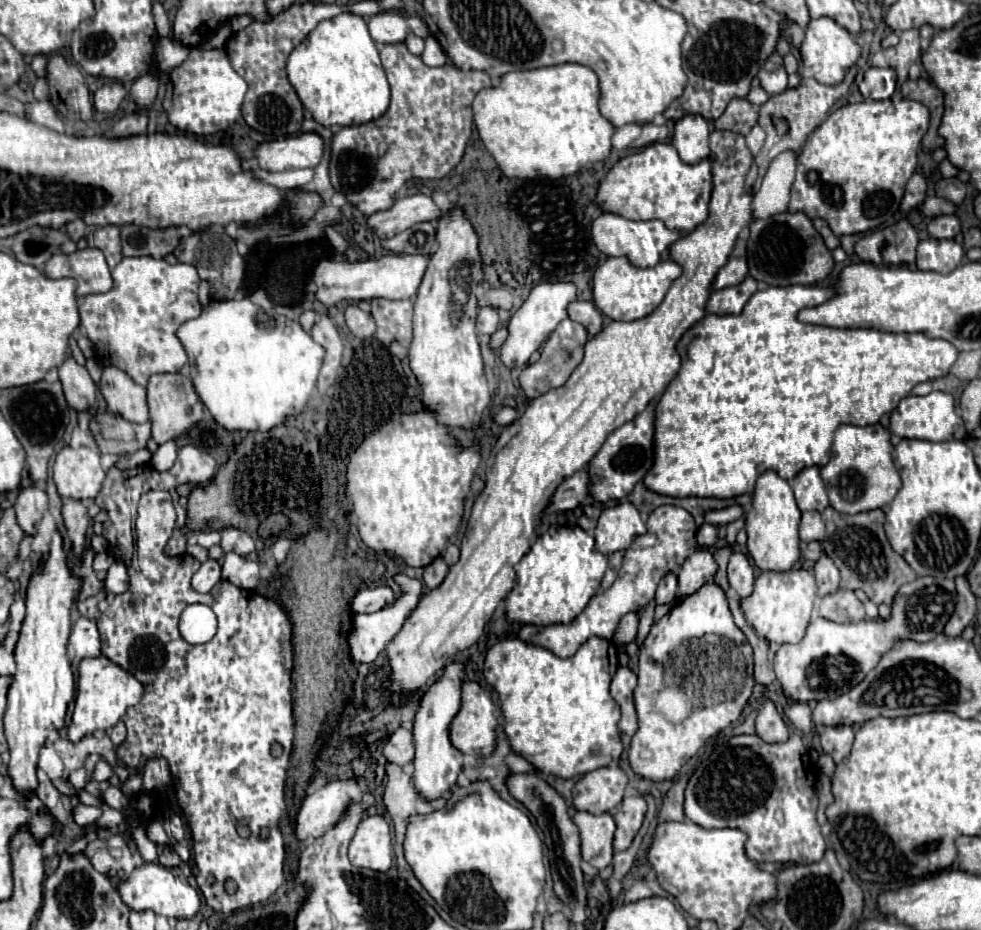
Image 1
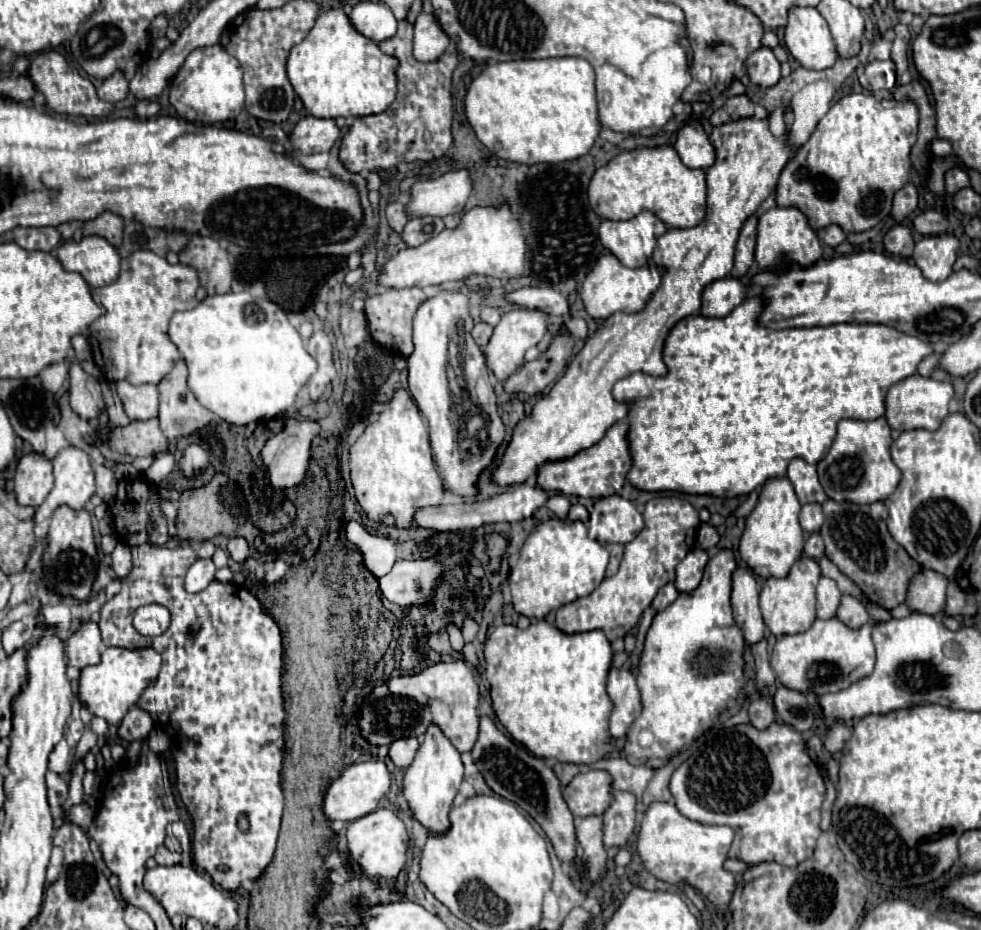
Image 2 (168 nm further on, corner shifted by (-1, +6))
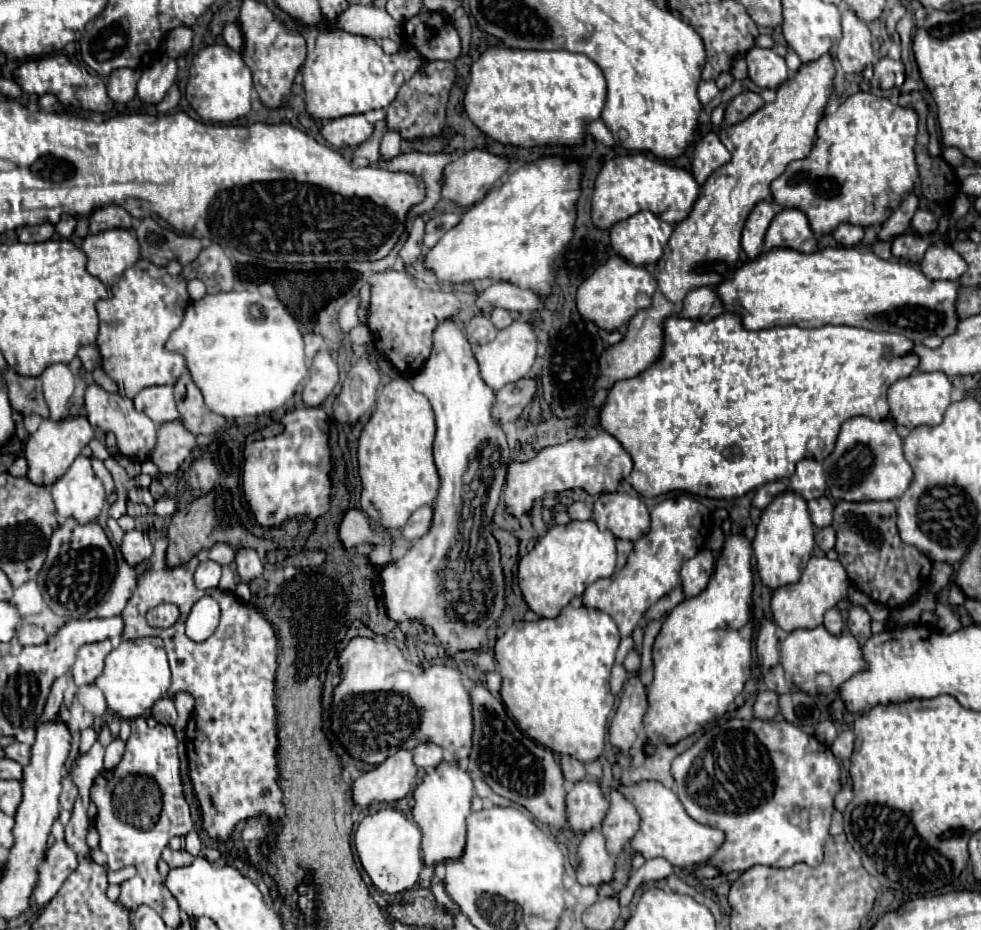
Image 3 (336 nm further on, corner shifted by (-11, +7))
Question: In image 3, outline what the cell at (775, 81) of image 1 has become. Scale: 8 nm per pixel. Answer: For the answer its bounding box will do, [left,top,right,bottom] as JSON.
[745,47,787,89]

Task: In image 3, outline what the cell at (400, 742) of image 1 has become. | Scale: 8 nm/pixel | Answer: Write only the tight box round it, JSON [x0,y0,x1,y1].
[411,743,443,769]

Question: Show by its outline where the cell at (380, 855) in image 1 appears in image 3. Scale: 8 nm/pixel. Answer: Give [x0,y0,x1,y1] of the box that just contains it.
[355,807,423,895]

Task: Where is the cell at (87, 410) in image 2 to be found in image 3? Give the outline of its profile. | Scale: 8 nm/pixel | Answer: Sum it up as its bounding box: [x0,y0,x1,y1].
[85,383,155,461]

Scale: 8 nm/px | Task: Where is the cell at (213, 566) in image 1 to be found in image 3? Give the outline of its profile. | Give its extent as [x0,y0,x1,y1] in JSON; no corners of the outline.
[195,561,221,589]

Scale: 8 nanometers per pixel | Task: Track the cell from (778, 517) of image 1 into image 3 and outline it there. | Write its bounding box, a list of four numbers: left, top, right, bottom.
[753,489,813,589]

